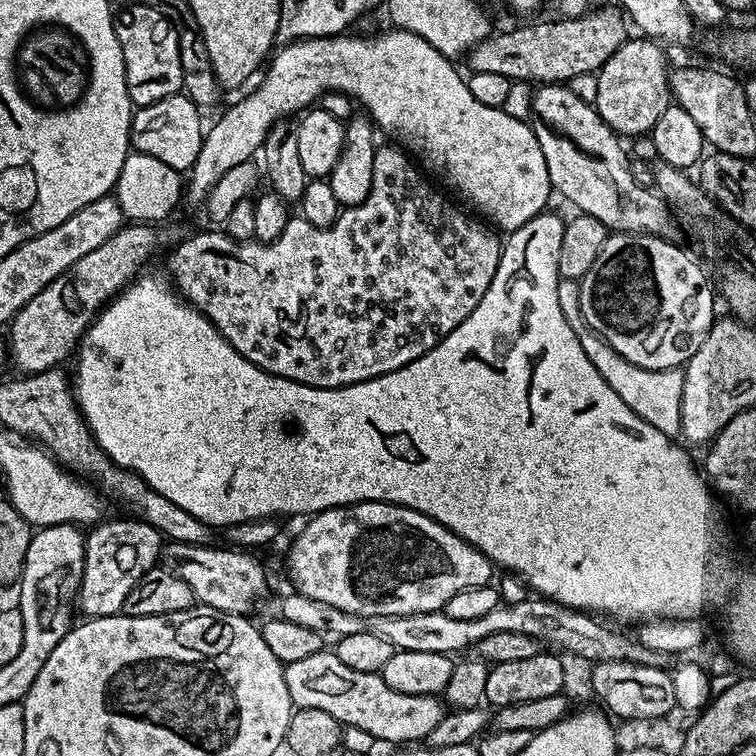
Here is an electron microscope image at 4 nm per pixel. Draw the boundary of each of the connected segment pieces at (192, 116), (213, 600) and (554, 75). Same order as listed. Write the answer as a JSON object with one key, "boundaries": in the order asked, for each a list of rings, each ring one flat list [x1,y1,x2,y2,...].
{"boundaries":[[[187,94,162,98,162,102,136,108,130,126,130,145,137,152,150,154,150,158,158,158,158,162,166,162,166,166,178,173,187,173,198,158,198,150,202,150,206,124,200,121,200,116,201,109,196,107]],[[168,542,163,545,158,560,167,572,173,572,190,590,194,590,197,601,203,607,222,610,243,616,264,596,268,588,268,576,264,568,246,550,231,546,216,548,207,544,183,544]],[[619,7,595,8,583,16,544,20,513,32,490,34,466,53,469,69,482,74,489,70,493,74,506,74,514,82,536,80,540,84,564,84,578,78,578,74,597,73,610,54,629,39,630,24]]]}

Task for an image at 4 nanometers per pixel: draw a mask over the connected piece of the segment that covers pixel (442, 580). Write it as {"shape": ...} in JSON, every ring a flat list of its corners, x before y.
{"shape":[[363,500,346,508,327,508,325,512,315,513,305,524,308,525,297,534,288,552,288,572,296,587,293,589,306,598,338,606,338,610,346,610,346,614,401,616,439,612,454,594,485,587,494,573,492,561,461,536,455,536,426,514,397,504]]}

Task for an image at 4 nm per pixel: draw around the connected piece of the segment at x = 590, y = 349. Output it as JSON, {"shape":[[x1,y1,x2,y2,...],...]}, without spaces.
{"shape":[[561,279,558,302,562,306,562,314,566,314,574,334,578,334,578,338,582,342,582,350,586,350,586,358,590,358,590,362,594,362,594,367,598,369,598,374,602,374,602,378,610,386,610,390,614,390,614,394,618,394,618,398,622,398,622,402,626,402,626,406,630,406,630,410,634,410,634,414,638,414,638,418,650,422,650,426,662,430,662,434,673,438,679,437,681,435,683,371,680,368,646,370,642,366,634,366,634,362,626,362,626,358,622,358,622,354,615,352,600,337,599,332,591,332,585,324,580,313,580,289,577,281]]}

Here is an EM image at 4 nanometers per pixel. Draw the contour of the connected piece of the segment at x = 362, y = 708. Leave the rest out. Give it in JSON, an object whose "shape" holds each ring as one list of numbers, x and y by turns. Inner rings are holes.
{"shape":[[321,650,318,654,310,654,310,658,301,658,298,662,284,665,284,677,290,698,296,708,317,708,331,714,340,725,358,730,366,730,373,741,385,740,395,746,412,746,417,742,427,741,430,730,442,722,446,714,446,704,440,696,426,694,398,694,398,690,390,690,379,672,363,672,346,666,336,657,335,651]]}

